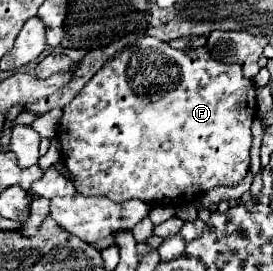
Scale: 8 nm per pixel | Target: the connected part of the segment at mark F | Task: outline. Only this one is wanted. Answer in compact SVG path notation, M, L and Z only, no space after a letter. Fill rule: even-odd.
M141 35L133 45L127 45L121 55L115 53L95 75L93 79L81 89L81 93L63 109L61 123L57 127L57 139L61 143L61 157L65 167L75 175L73 183L79 193L91 195L91 197L109 197L115 199L117 203L137 197L145 203L151 205L171 205L171 207L183 207L193 203L193 199L201 197L205 191L219 187L219 185L237 185L243 181L243 177L249 173L249 149L251 149L251 123L257 115L257 99L255 99L255 83L253 79L247 79L243 75L243 67L237 63L219 63L211 59L211 53L207 47L197 47L189 51L179 51L173 49L169 43Z

